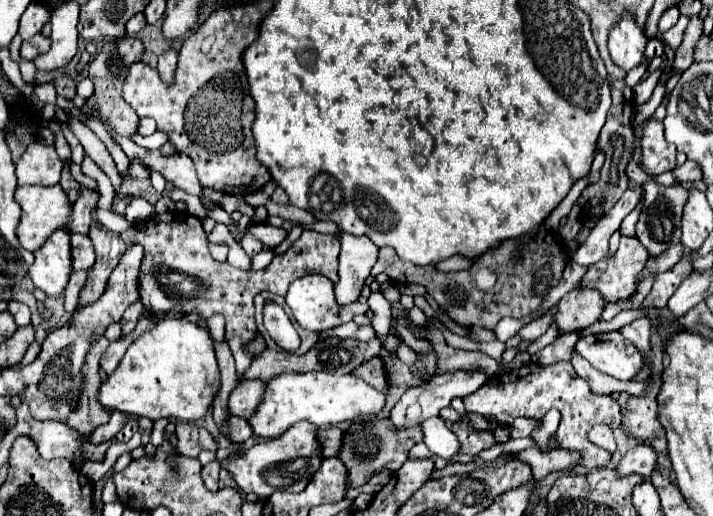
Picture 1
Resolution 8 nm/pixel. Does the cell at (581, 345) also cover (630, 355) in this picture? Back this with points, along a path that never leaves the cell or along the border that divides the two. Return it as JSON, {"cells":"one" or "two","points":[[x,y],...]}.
{"cells":"one","points":[[607,357]]}

